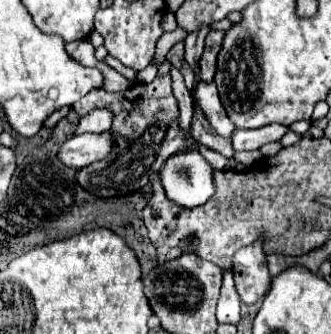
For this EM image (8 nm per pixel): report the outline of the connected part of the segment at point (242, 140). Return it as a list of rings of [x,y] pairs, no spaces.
[[[271,123],[259,129],[237,129],[235,137],[231,137],[233,141],[233,149],[235,151],[253,151],[253,149],[261,149],[265,143],[271,141],[281,141],[281,137],[289,131],[287,125],[279,125],[279,123]]]

